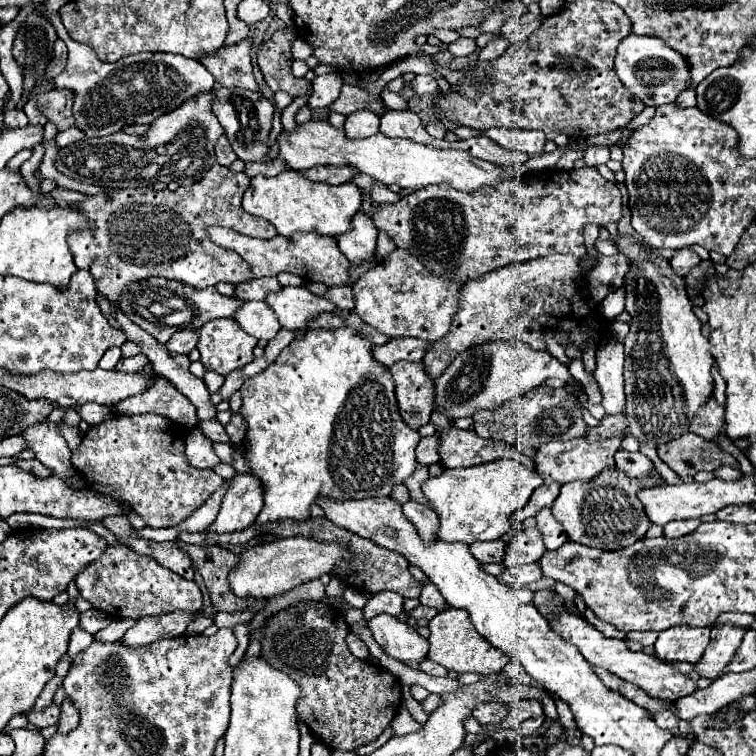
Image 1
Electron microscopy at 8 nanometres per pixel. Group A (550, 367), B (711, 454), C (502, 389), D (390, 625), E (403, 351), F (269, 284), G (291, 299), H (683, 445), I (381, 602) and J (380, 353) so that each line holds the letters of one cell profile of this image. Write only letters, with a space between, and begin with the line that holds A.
A C
B H
D
E J
F
G
I

